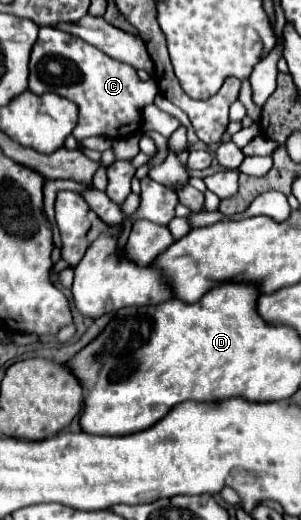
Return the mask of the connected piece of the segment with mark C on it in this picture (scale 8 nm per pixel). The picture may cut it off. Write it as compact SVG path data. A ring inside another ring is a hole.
M40 28L30 54L28 90L38 96L54 92L72 100L78 106L78 124L72 136L80 142L88 136L106 136L114 140L138 132L142 126L142 110L154 102L158 84L154 78L142 82L132 66L106 56L76 36L56 28Z

